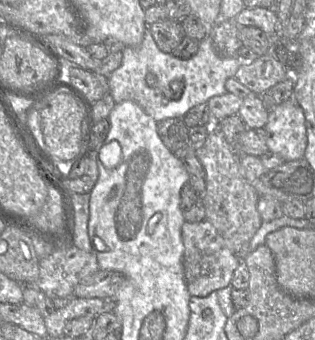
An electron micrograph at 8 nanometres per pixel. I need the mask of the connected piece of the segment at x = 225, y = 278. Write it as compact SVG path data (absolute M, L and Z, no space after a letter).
M206 219L198 223L185 221L181 230L184 245L183 266L191 296L206 297L231 284L233 273L241 261L226 245L216 228Z

